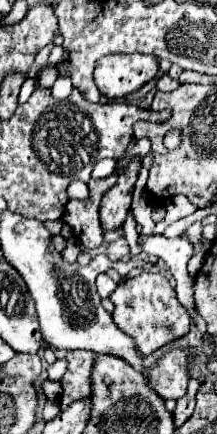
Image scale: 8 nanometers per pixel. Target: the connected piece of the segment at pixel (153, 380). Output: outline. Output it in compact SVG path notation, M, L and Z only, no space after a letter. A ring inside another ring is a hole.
M172 350L160 358L156 366L148 370L150 386L164 398L182 398L188 384L188 366L194 362L192 352Z

